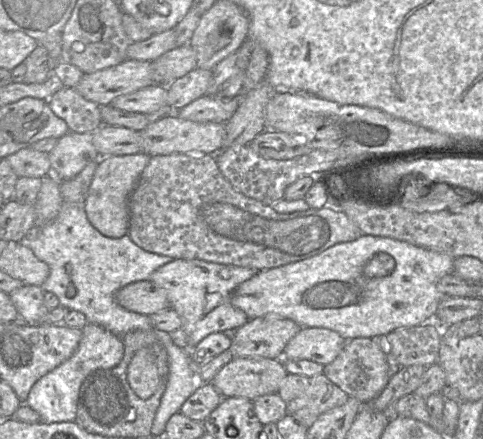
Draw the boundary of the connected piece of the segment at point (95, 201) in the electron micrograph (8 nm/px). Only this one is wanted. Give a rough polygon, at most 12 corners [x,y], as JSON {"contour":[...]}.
{"contour":[[151,156],[98,159],[84,201],[91,225],[120,238]]}

